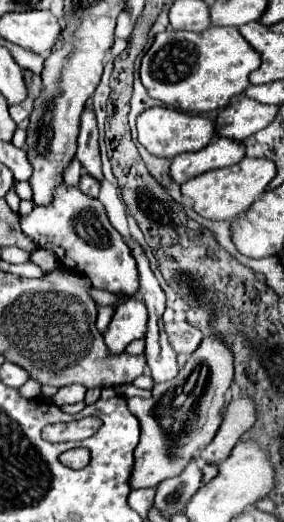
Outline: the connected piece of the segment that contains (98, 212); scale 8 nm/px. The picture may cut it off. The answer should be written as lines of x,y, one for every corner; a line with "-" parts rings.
60,185
54,193
50,207
34,207
30,215
20,217
20,227
26,237
30,237
36,249
46,249
56,255
56,259
92,281
94,289
104,289
110,293
134,295
138,289
138,269
130,255
128,245
122,235
110,225
104,205
98,199
84,195
78,187

